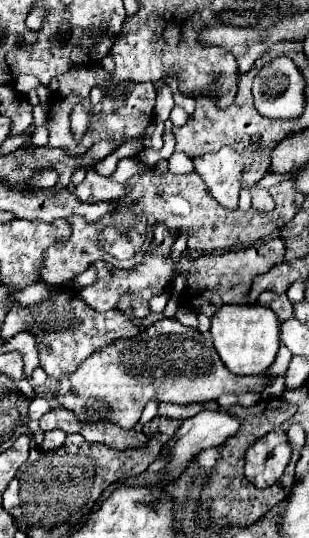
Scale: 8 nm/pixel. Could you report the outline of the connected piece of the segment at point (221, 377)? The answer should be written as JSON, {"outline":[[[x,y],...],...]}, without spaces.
{"outline":[[[161,318],[139,336],[115,340],[93,352],[73,374],[55,382],[51,394],[63,408],[75,412],[81,422],[113,422],[123,430],[131,430],[149,400],[195,404],[217,400],[221,394],[261,392],[269,384],[267,374],[233,376],[217,356],[209,336],[177,320]]]}

